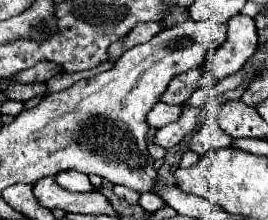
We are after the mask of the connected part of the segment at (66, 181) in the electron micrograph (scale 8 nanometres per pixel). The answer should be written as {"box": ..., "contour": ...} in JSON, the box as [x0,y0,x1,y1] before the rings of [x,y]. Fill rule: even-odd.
{"box":[54,169,94,191],"contour":[[[74,169],[58,173],[54,179],[56,179],[56,183],[60,187],[64,187],[68,191],[92,191],[94,189],[90,179],[88,179],[88,175],[80,173],[80,171],[74,171]]]}

